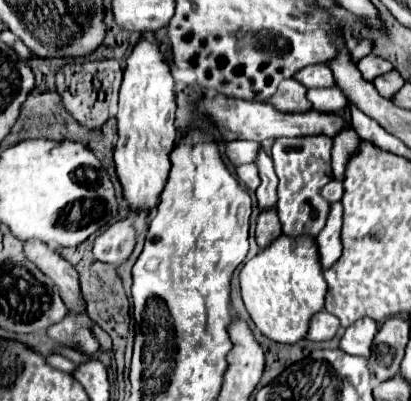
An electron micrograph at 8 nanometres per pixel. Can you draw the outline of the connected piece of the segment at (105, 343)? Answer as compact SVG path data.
M91 320L89 328L91 328L91 332L95 334L95 338L99 342L99 350L101 352L111 352L111 338L109 338L109 334L105 330L101 330L101 326L97 326L97 322L93 322L93 320Z

